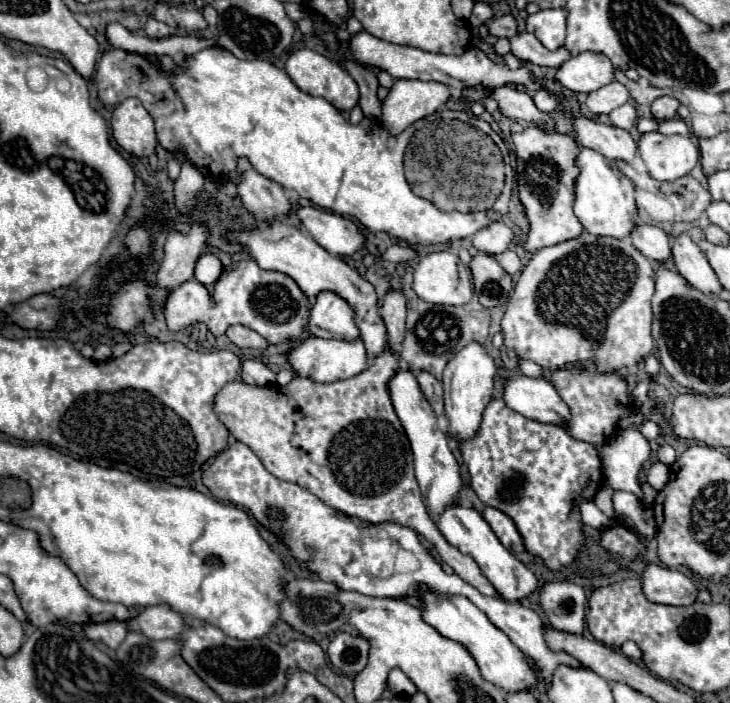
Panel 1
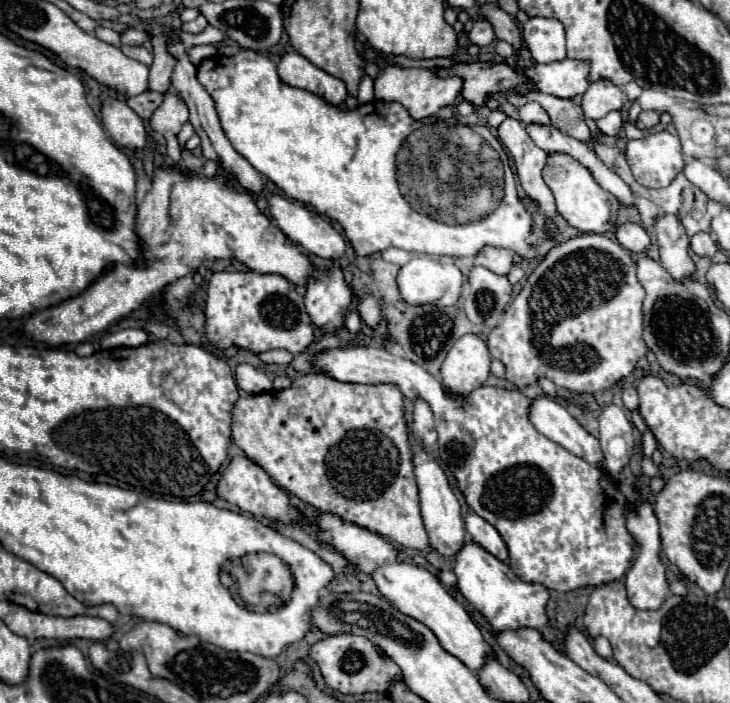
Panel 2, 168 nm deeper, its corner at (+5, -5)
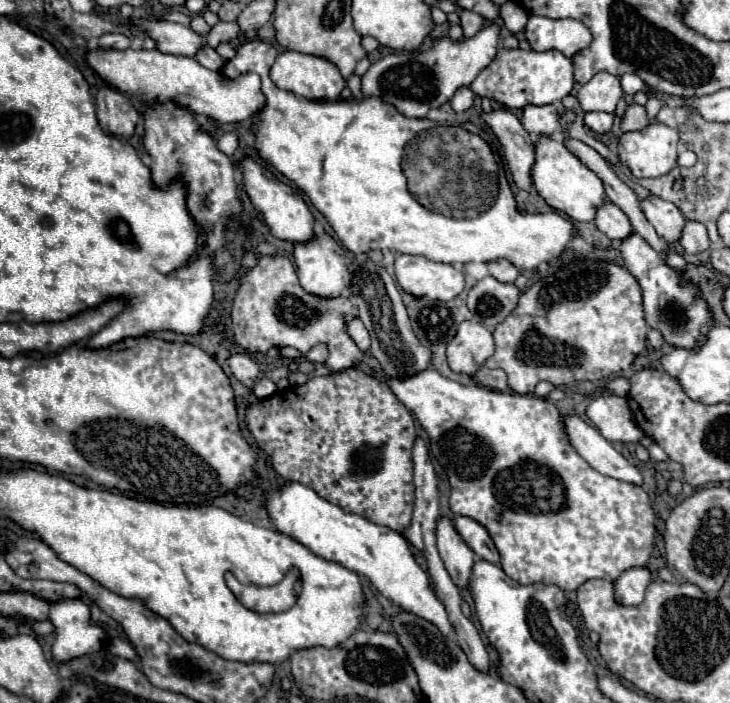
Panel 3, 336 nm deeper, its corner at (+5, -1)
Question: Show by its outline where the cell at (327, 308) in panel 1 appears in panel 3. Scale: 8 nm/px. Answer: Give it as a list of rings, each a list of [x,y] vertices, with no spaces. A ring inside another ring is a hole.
[[[326,233],[318,235],[310,243],[298,243],[296,249],[294,249],[294,259],[296,259],[296,267],[298,267],[296,271],[298,271],[298,279],[300,279],[302,289],[306,293],[312,293],[312,295],[322,297],[322,299],[340,297],[342,291],[348,289],[350,281],[352,281],[346,259],[344,259],[342,253],[344,253],[344,249]]]

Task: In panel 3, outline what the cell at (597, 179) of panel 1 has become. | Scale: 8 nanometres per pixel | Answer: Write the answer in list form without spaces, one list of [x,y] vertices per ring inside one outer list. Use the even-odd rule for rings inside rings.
[[[542,137],[536,143],[536,163],[532,171],[534,189],[544,197],[544,201],[554,209],[566,213],[574,221],[594,221],[598,207],[606,201],[606,191],[602,181],[580,163],[560,141]]]

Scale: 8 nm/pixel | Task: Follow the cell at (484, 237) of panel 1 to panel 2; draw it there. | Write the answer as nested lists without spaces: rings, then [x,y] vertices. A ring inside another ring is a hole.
[[[484,247],[476,257],[476,265],[482,265],[496,275],[508,275],[514,261],[512,261],[512,253],[508,249]]]

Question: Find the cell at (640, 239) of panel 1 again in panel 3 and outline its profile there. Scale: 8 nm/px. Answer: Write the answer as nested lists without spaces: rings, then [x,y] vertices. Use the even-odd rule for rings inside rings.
[[[606,201],[598,213],[596,213],[596,227],[612,241],[624,241],[626,237],[630,237],[632,225],[630,219],[610,201]]]

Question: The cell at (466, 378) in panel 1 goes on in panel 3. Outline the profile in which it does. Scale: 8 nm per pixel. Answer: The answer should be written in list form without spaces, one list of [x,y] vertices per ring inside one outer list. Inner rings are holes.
[[[464,321],[448,345],[446,359],[454,373],[474,375],[492,353],[492,333],[474,321]]]

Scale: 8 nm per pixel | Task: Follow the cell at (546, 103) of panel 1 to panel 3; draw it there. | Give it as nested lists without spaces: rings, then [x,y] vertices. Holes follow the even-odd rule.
[[[526,105],[522,125],[528,133],[554,135],[558,127],[558,107],[556,105]]]

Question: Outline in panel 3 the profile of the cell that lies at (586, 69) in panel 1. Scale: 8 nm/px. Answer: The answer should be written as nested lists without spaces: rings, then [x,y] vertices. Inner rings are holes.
[[[498,49],[494,61],[480,71],[470,89],[480,95],[498,101],[510,109],[522,109],[524,105],[548,105],[558,103],[574,89],[574,65],[572,59],[560,51],[522,51],[522,49]]]

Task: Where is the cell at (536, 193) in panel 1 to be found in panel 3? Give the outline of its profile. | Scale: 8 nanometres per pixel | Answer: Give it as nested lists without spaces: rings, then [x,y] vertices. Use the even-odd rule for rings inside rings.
[[[494,109],[492,113],[482,115],[484,121],[492,127],[494,135],[504,147],[504,157],[512,171],[512,179],[520,189],[532,189],[532,167],[534,167],[534,143],[530,133],[522,127],[522,123],[506,109]]]

